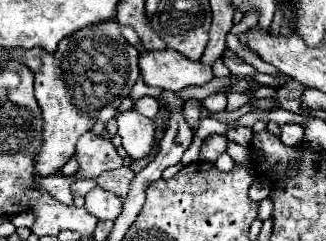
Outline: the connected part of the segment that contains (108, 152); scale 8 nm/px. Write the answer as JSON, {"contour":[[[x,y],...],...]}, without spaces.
{"contour":[[[86,132],[76,146],[78,156],[78,176],[80,178],[98,178],[106,170],[114,170],[122,166],[122,158],[118,156],[114,144],[108,138],[102,138],[94,132]]]}

